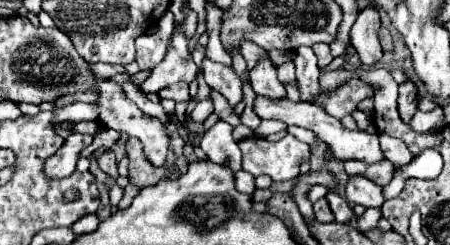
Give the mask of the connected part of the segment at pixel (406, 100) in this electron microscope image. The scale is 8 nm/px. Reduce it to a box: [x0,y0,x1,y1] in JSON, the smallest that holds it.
[398,83,414,123]

